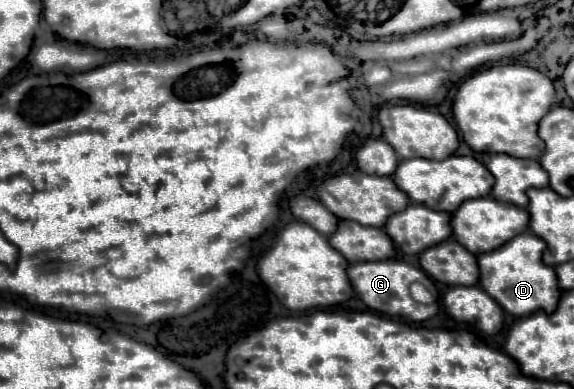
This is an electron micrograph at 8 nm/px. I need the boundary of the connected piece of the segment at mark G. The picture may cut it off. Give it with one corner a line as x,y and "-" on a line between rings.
382,260
382,262
358,262
358,264
352,264
348,268
348,276
352,280
352,286
356,290
356,294
362,298
362,302
380,312
380,314
386,314
386,316
400,316
400,318
408,318
408,320
414,320
414,322
424,322
428,318
432,318
440,306
438,304
418,304
412,300
410,296
410,284
412,282
422,282
424,286
428,286
428,290
438,296
436,292
436,286
432,282
432,278
422,270
422,268
414,268
412,264
408,262
402,262
402,260

